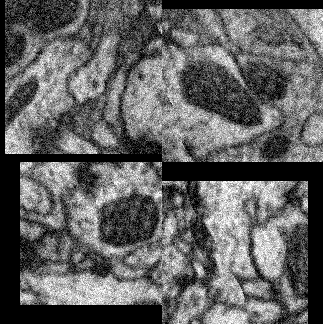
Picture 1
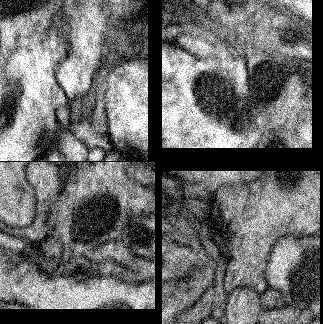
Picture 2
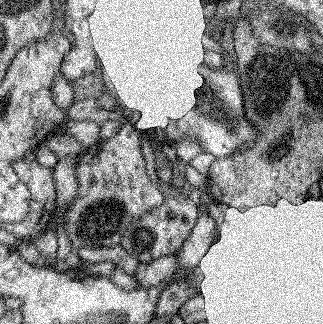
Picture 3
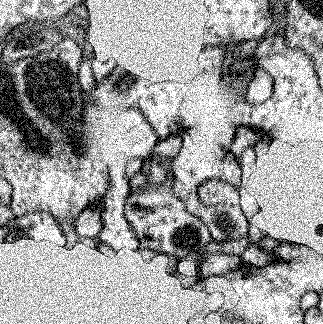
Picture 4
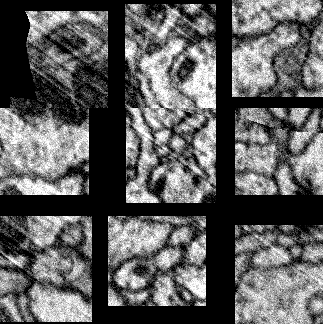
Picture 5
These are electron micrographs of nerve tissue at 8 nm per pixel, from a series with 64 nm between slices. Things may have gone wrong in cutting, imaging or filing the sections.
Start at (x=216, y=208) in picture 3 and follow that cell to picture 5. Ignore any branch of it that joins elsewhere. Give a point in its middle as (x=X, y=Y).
(x=26, y=223)

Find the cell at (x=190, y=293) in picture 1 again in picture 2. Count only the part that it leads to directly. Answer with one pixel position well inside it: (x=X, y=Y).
(x=201, y=310)

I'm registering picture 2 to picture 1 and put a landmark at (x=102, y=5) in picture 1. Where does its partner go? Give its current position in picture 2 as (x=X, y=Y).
(x=79, y=0)

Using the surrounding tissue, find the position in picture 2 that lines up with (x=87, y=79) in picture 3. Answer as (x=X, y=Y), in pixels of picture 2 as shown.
(x=82, y=99)

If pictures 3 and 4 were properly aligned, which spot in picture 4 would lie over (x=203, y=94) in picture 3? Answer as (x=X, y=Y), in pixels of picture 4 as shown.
(x=115, y=88)

